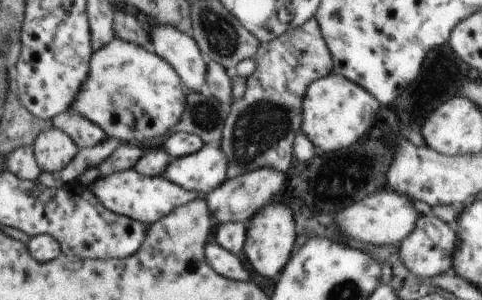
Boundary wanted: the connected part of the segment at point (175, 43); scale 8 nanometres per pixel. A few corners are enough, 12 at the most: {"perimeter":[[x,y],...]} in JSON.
{"perimeter":[[171,25],[151,29],[150,50],[187,92],[201,93],[207,60],[191,36]]}

